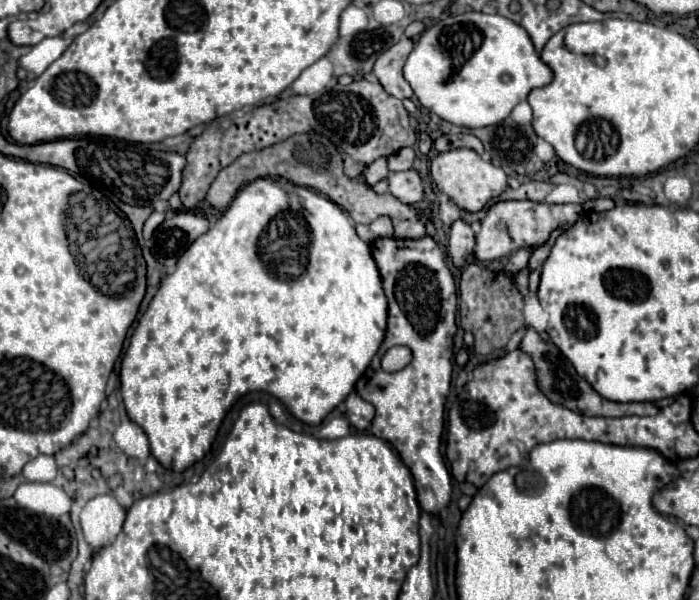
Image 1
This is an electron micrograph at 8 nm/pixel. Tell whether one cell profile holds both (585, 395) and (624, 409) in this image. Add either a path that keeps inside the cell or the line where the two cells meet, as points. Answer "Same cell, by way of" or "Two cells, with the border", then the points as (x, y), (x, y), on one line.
Same cell, by way of (604, 411)

